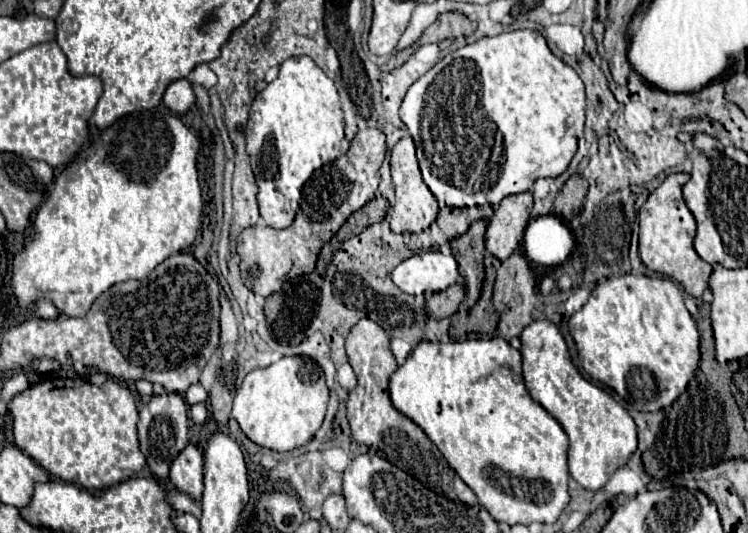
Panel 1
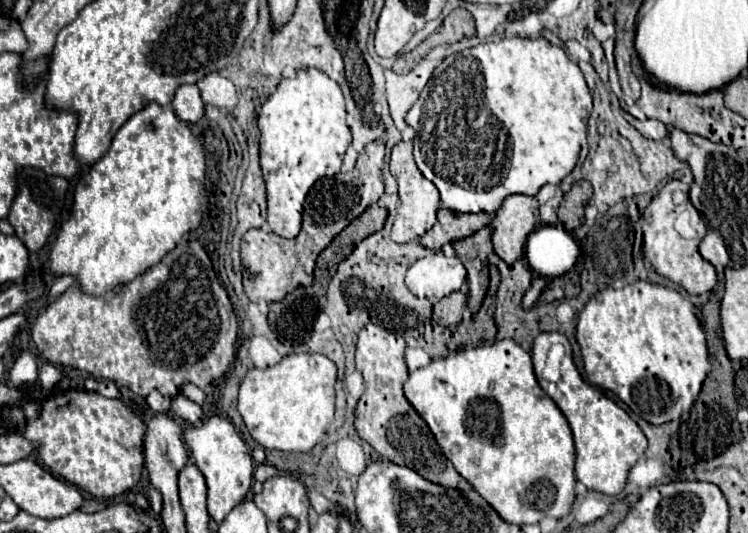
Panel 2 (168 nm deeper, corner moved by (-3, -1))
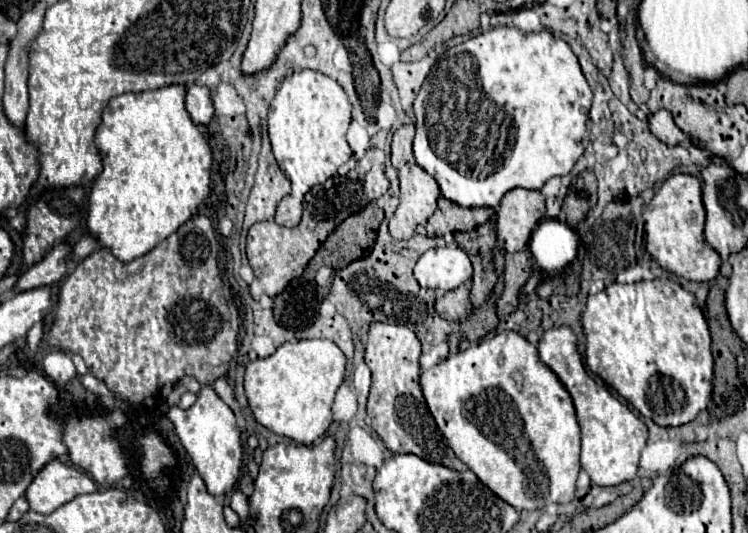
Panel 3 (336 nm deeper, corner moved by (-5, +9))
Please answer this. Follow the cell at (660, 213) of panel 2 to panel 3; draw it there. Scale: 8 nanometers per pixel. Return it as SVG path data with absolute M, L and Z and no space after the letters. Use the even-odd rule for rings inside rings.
M672 174L645 208L645 244L650 256L668 272L696 282L710 282L720 272L720 256L704 240L706 210L702 204L702 180L688 174Z

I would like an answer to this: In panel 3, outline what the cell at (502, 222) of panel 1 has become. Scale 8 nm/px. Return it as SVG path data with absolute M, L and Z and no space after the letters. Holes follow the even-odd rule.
M514 188L510 190L496 210L498 242L508 252L520 252L528 246L532 230L544 218L544 196L536 190Z

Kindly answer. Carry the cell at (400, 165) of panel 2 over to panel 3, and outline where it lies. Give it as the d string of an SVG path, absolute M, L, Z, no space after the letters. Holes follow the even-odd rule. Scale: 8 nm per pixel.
M404 124L398 128L392 136L392 166L398 170L400 178L400 204L390 220L390 234L396 240L408 240L414 236L418 224L426 224L426 220L434 214L436 210L436 200L440 196L440 188L432 176L426 176L422 168L418 168L414 154L412 154L412 140L414 140L414 124Z

